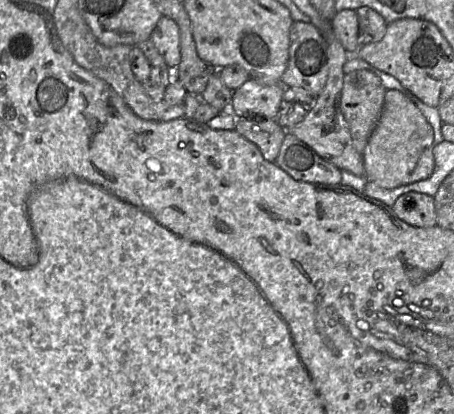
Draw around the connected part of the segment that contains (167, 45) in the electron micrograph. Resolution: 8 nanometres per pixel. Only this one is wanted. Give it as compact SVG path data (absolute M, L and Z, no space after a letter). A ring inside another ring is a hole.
M162 16L149 40L164 58L165 64L171 69L176 69L180 63L180 35L177 23Z

